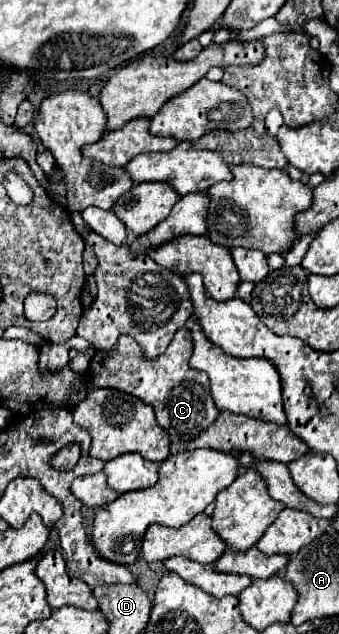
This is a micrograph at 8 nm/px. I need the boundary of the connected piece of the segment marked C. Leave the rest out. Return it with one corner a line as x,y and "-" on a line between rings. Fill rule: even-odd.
186,326
176,332
166,352
152,360
148,360
144,352
136,348
134,338
120,336
112,350
96,352
92,356
90,360
92,382
94,388
114,388
140,398
144,404
150,404
156,412
158,424
170,436
172,452
180,452
194,436
206,430
218,416
214,400
210,396
208,376
188,366
190,354
192,354
192,338

